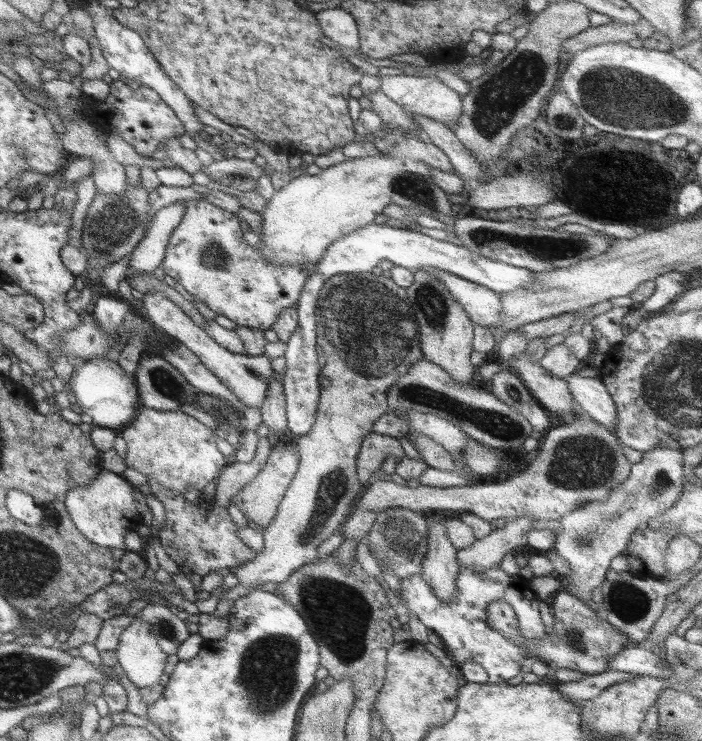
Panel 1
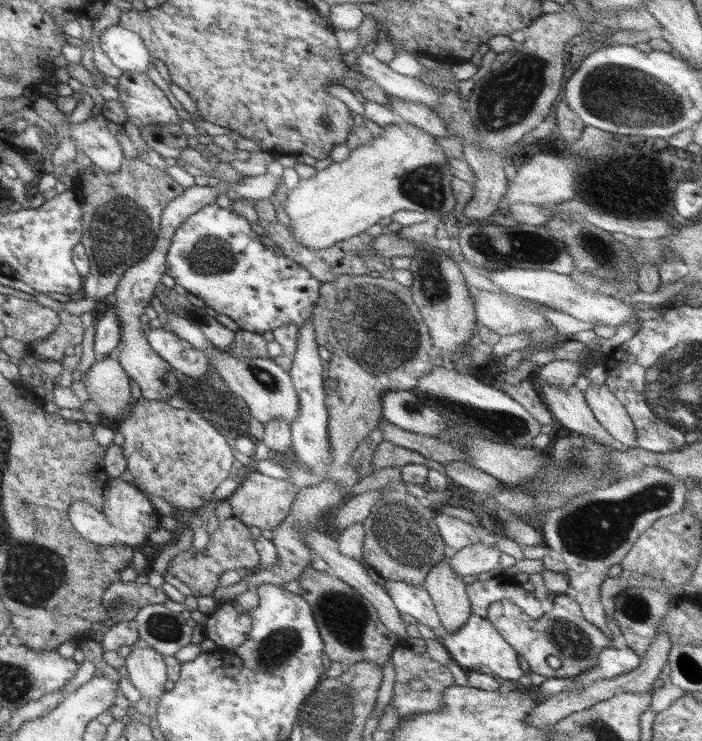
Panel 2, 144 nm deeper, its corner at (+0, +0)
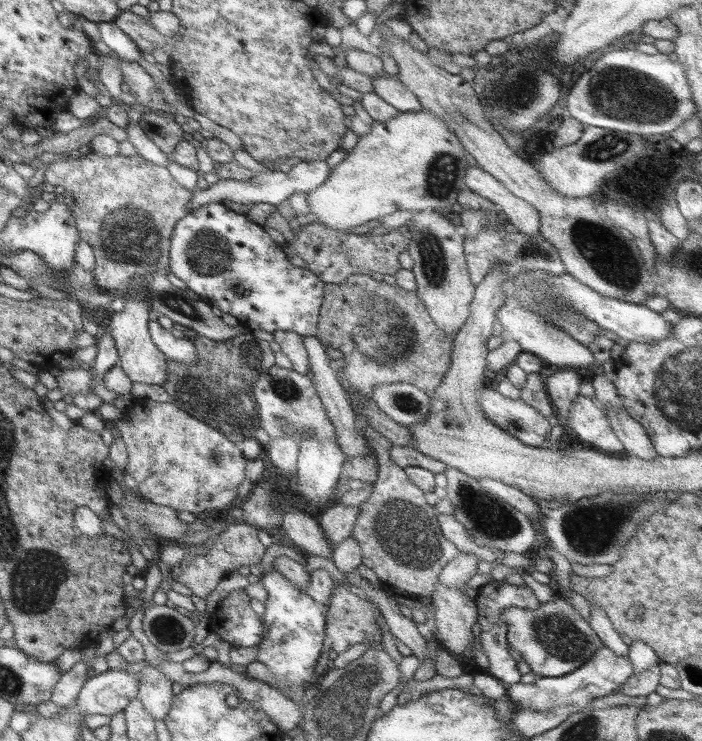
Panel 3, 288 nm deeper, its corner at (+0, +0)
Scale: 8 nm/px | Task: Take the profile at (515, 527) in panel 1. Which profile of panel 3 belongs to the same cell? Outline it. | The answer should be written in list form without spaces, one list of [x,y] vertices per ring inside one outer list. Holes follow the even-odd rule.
[[[461,552],[453,560],[449,560],[449,564],[443,566],[443,570],[439,572],[439,582],[447,588],[463,590],[463,586],[469,582],[469,578],[473,574],[477,574],[477,564],[479,562],[481,560],[475,554]]]

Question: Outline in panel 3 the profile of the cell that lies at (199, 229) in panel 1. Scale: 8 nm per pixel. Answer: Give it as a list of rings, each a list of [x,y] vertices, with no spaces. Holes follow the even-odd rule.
[[[205,204],[177,220],[171,234],[167,270],[179,278],[185,288],[195,292],[195,296],[209,308],[215,306],[221,314],[233,316],[239,326],[249,332],[293,332],[299,338],[315,336],[325,282],[321,282],[321,278],[311,274],[307,268],[291,266],[279,244],[263,232],[263,226],[251,222],[241,210],[227,210],[223,204]]]

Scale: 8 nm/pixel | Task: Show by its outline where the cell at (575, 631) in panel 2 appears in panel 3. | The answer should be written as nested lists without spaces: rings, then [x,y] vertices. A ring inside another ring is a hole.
[[[557,596],[553,602],[541,604],[537,610],[505,608],[501,612],[501,622],[507,626],[509,648],[517,650],[521,660],[539,678],[567,676],[585,666],[589,658],[603,648],[599,636],[589,628],[589,622],[583,620],[563,596]]]

